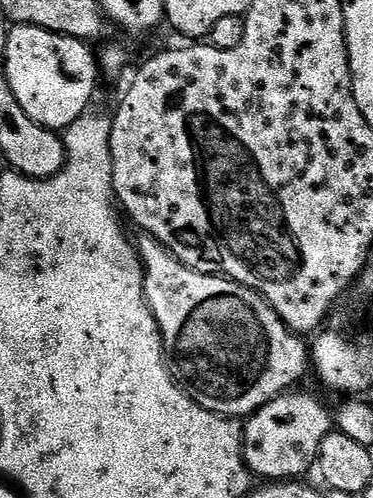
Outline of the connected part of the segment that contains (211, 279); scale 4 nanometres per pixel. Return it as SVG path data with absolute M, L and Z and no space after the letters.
M143 236L138 239L137 249L139 259L143 261L143 294L147 297L149 308L159 325L159 331L163 337L163 352L167 360L167 369L171 371L171 377L179 383L188 396L201 408L205 408L214 414L222 414L224 418L233 418L236 420L246 419L248 416L256 414L265 404L269 404L275 398L279 398L285 393L294 391L295 386L302 380L306 374L309 374L309 346L300 335L295 331L287 329L286 324L279 318L279 313L260 294L243 286L239 282L233 282L229 278L224 278L217 274L202 274L177 260L168 252L156 238Z

